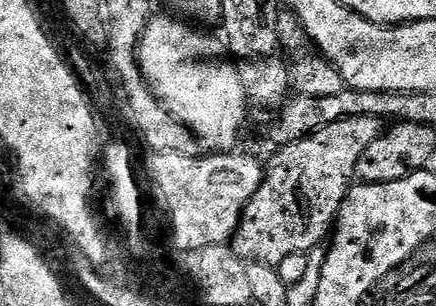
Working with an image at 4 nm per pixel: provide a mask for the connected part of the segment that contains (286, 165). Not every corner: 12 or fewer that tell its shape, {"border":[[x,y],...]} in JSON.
{"border":[[381,121],[277,147],[230,247],[278,265],[329,235]]}

